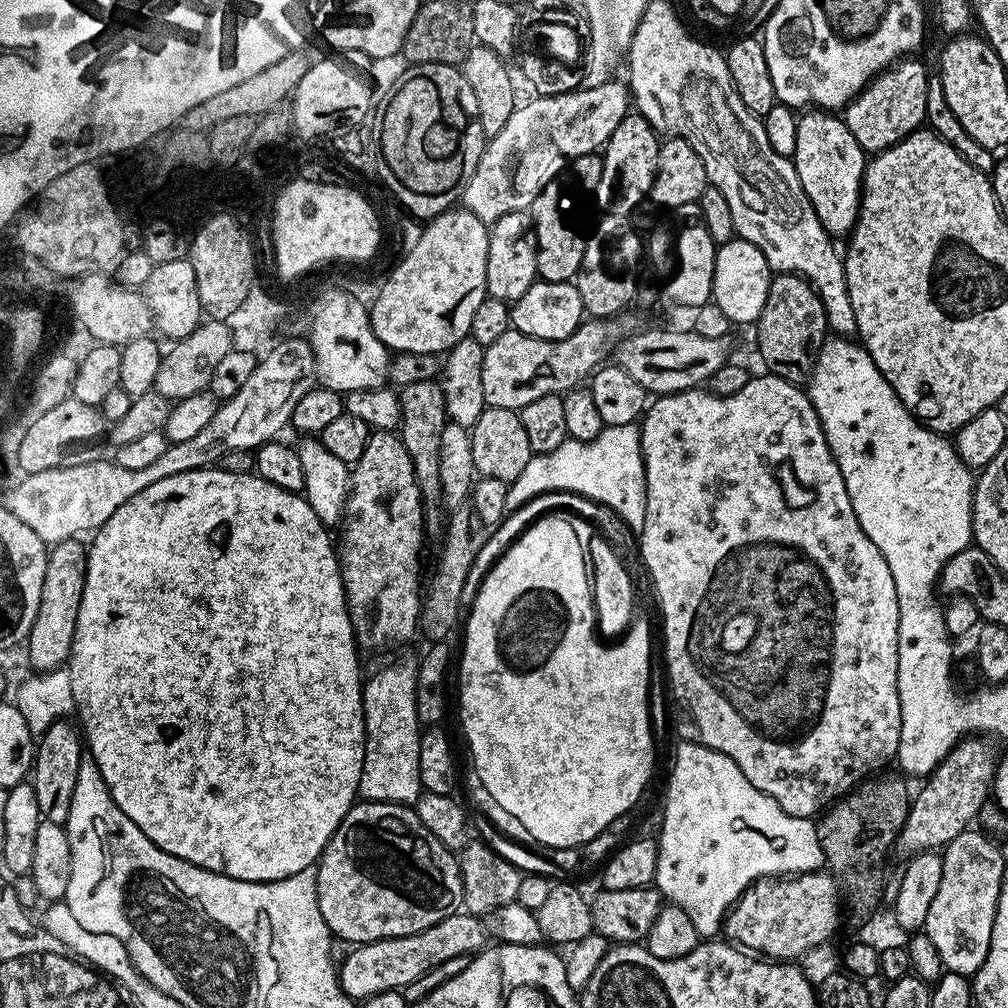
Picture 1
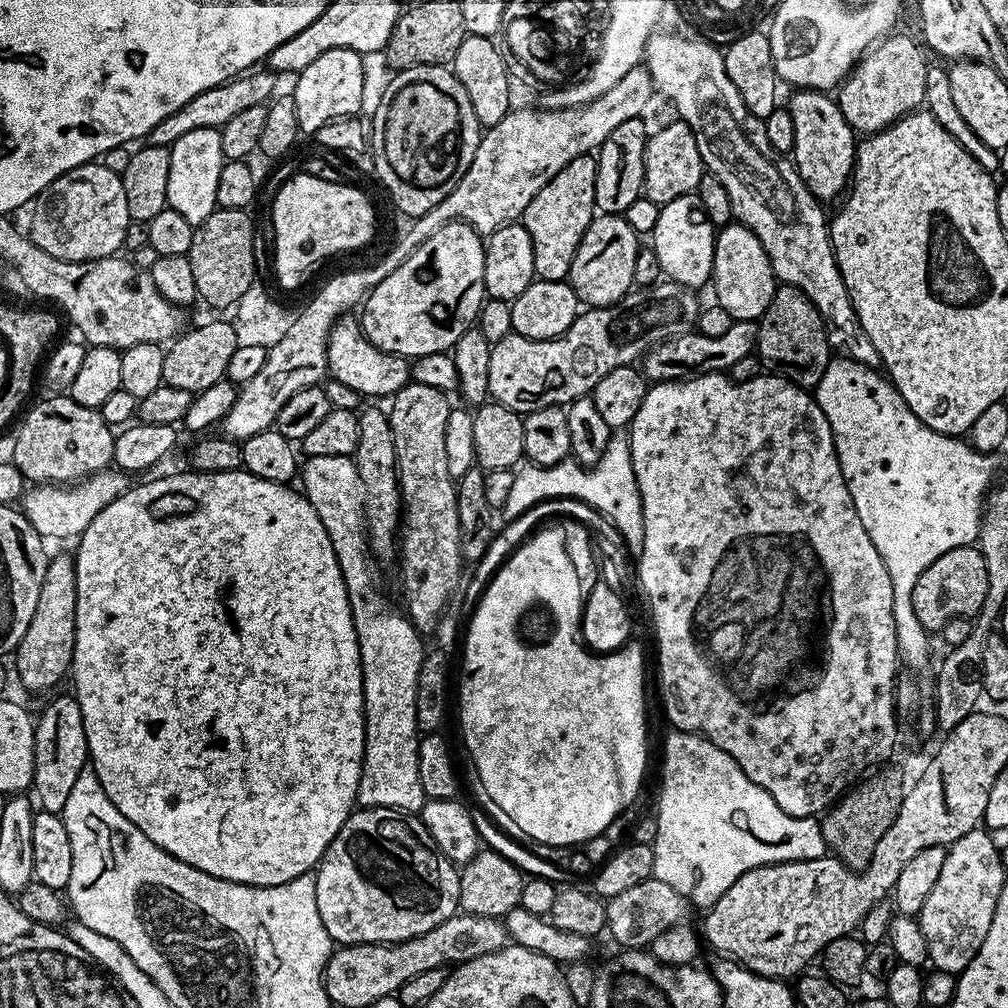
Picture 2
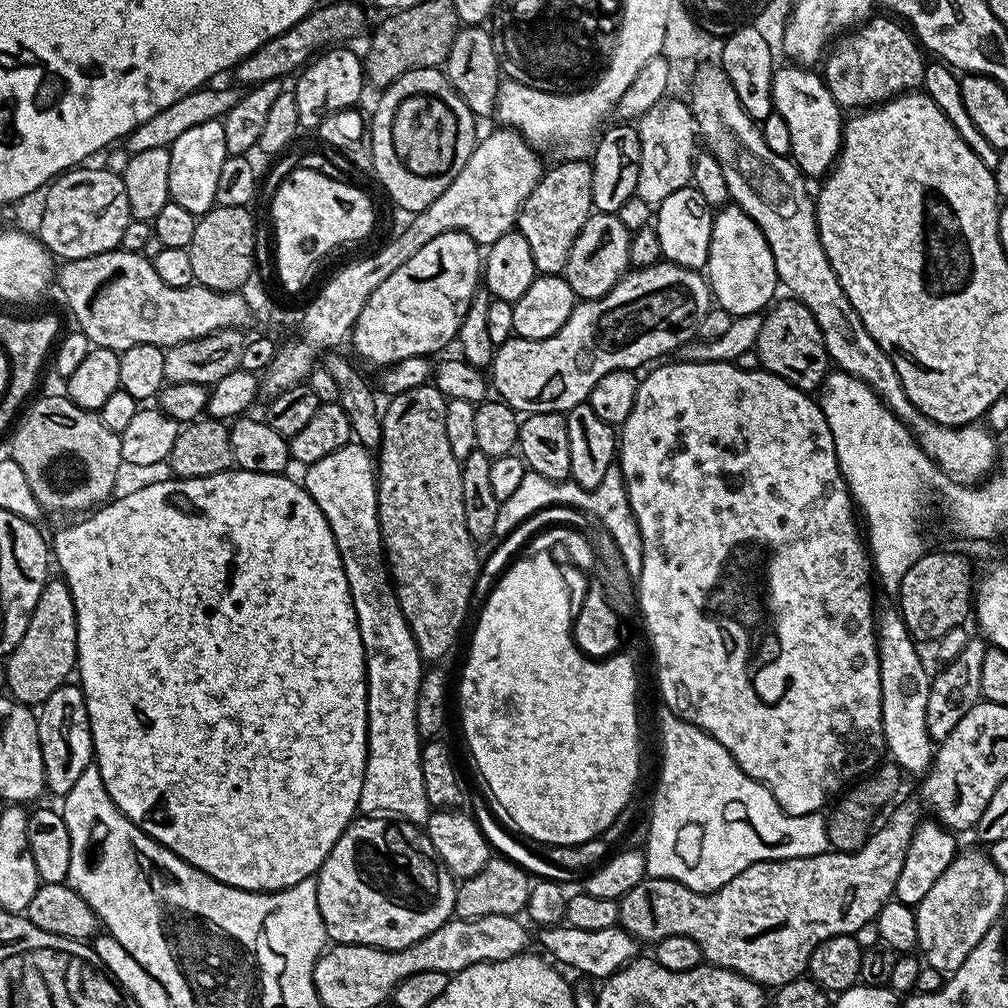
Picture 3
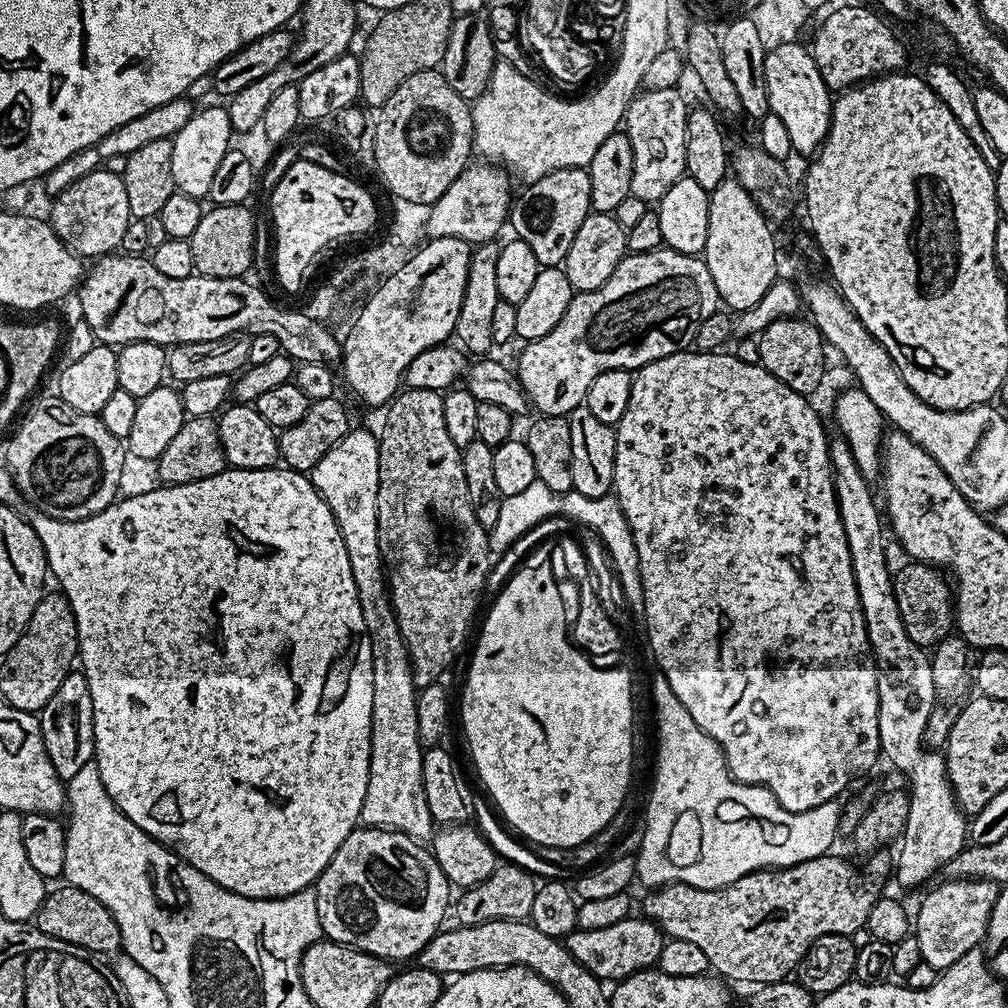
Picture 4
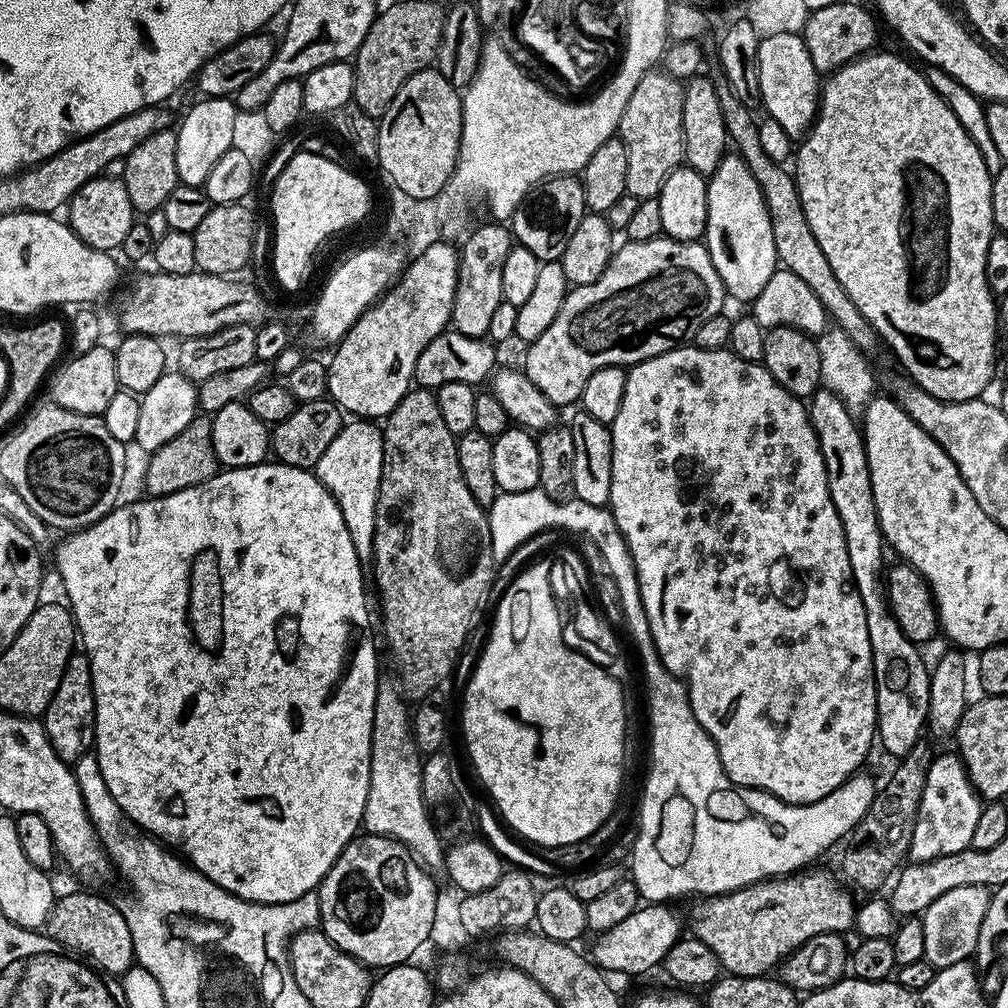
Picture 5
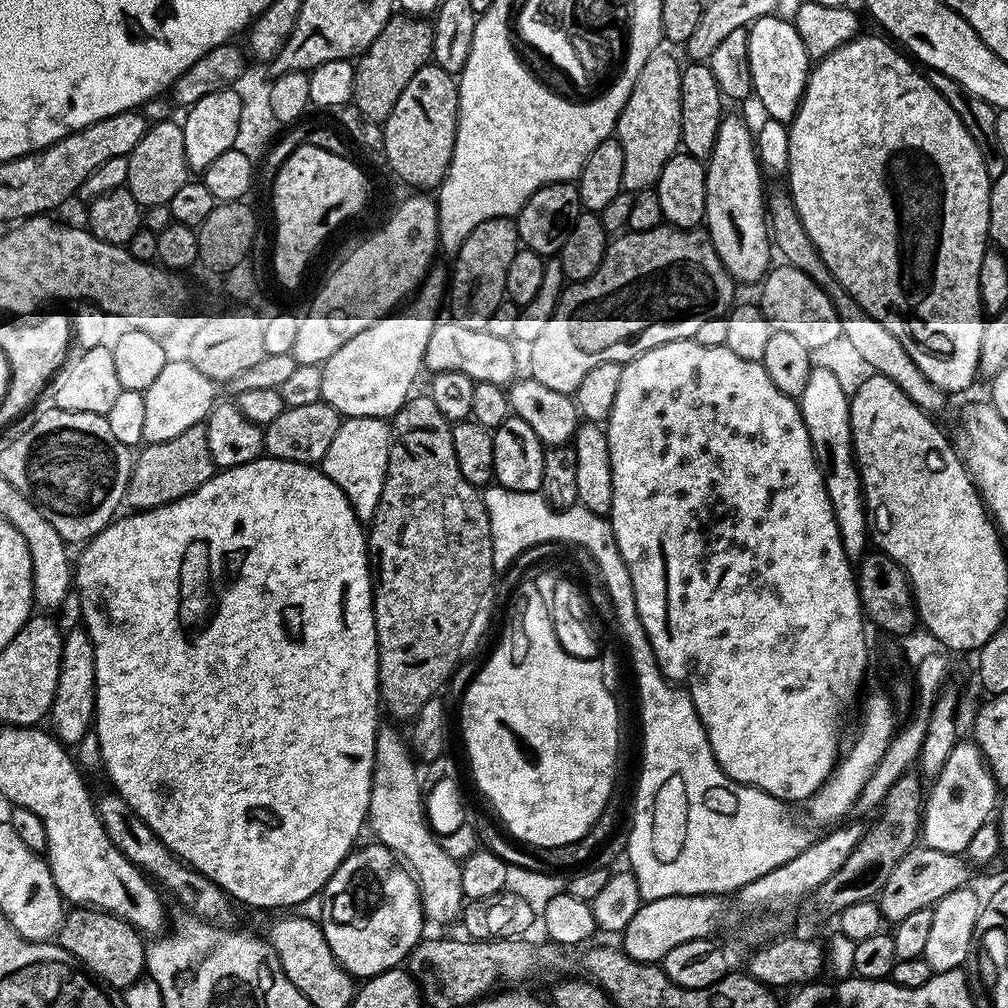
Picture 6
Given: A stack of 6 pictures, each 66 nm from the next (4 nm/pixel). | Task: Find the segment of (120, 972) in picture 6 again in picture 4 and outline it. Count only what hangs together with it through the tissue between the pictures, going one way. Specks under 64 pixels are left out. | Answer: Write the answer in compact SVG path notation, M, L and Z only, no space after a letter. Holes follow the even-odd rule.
M69 884L61 886L63 887L45 895L43 905L35 914L34 926L39 932L102 956L117 953L121 949L121 930L106 906L84 890L78 890Z

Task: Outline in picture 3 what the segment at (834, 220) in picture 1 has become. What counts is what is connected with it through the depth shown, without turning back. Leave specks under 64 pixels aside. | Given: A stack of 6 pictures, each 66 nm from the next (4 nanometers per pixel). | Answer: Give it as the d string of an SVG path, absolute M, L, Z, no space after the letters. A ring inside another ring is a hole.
M791 62L785 65L785 68L777 67L772 74L773 109L786 118L792 143L790 156L796 167L805 177L823 178L832 171L832 165L840 154L840 146L844 143L845 117L819 71Z

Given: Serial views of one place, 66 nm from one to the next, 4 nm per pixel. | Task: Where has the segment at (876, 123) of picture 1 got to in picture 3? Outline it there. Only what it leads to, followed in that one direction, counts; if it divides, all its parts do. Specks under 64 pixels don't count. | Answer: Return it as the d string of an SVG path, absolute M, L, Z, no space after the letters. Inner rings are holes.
M873 15L849 35L853 36L845 44L837 43L836 52L827 53L822 64L824 84L841 110L867 110L923 85L925 53L915 35L903 23L892 20Z

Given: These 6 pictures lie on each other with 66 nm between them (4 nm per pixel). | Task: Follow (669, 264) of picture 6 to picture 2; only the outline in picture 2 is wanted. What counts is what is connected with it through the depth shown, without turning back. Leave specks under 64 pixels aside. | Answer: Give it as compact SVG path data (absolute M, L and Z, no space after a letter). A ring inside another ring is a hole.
M665 279L663 283L656 284L645 292L633 290L608 308L588 308L581 311L574 323L554 340L531 340L511 332L506 338L492 345L489 397L519 414L542 410L542 406L567 406L579 396L589 395L592 387L606 374L610 374L610 370L627 364L635 365L653 344L660 344L663 340L689 331L695 325L702 307L701 301L696 301L697 293L693 289L675 284L670 279Z

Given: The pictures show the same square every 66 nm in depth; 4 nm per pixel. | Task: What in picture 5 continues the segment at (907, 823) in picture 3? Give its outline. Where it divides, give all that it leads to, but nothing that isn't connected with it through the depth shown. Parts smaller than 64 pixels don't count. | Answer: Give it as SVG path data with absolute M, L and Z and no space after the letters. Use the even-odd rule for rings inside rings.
M812 870L697 899L688 912L691 935L711 950L725 973L766 976L779 969L780 963L810 938L827 932L847 933L847 928L856 923L858 904L852 901L853 893L828 872L808 871Z

